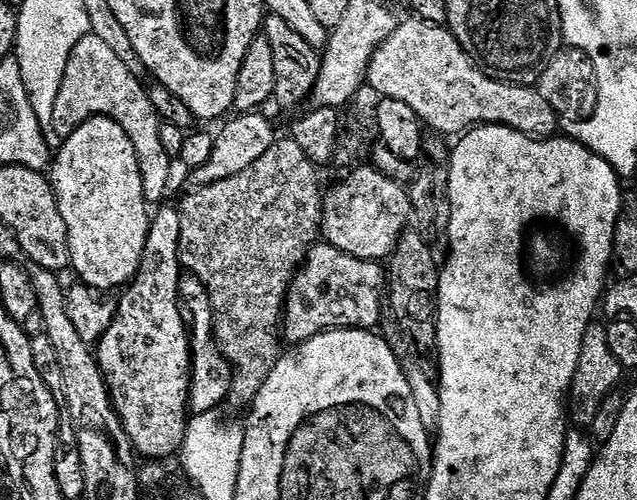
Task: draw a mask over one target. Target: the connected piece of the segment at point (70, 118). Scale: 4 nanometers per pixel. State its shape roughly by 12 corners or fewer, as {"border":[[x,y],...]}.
{"border":[[90,32],[68,59],[51,132],[112,118],[136,148],[147,204],[174,165],[143,80]]}

